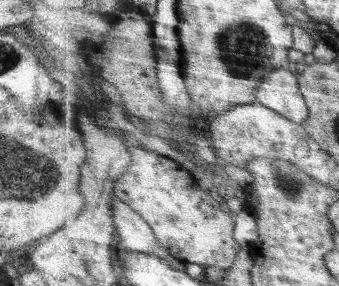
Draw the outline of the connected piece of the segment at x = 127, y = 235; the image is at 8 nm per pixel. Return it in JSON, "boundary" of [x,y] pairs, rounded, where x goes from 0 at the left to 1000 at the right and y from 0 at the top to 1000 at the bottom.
{"boundary":[[[339,685],[339,783],[354,822],[360,874],[395,874],[451,885],[460,867],[481,860],[463,836],[448,787],[428,759],[392,731],[375,706]]]}

